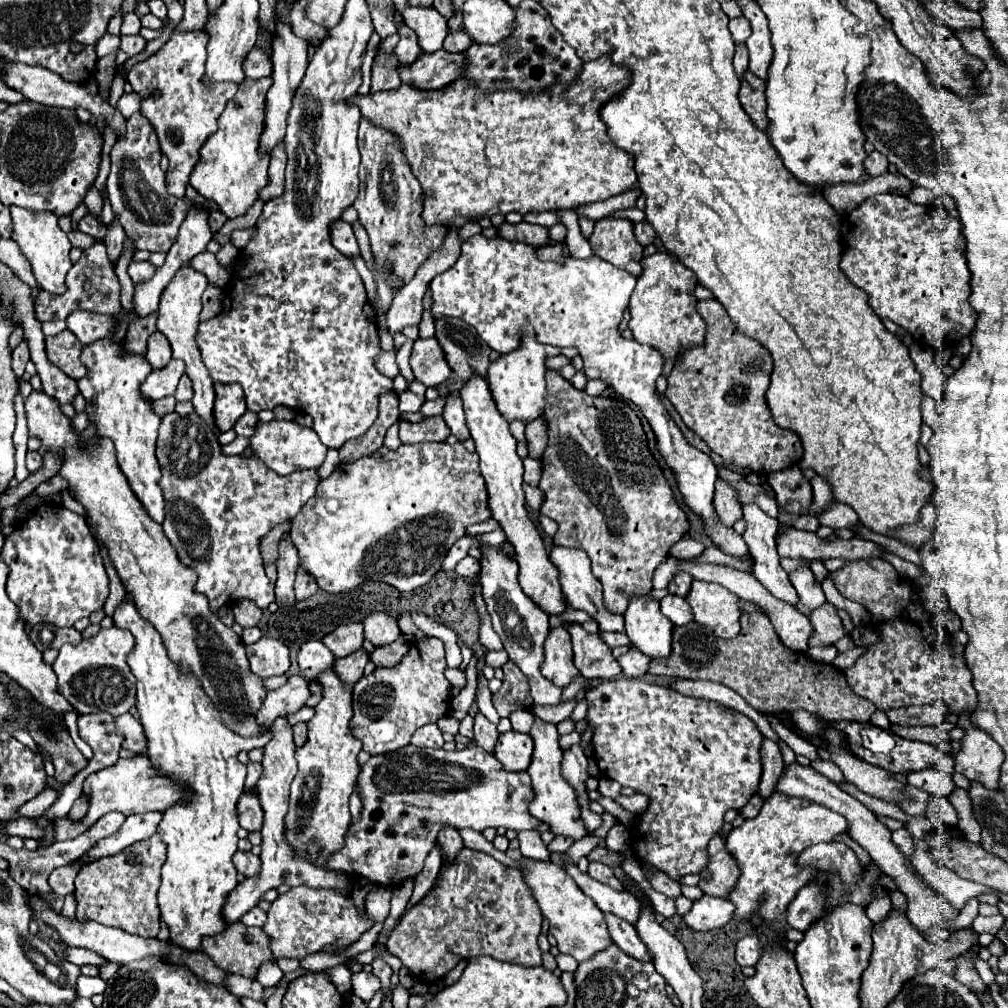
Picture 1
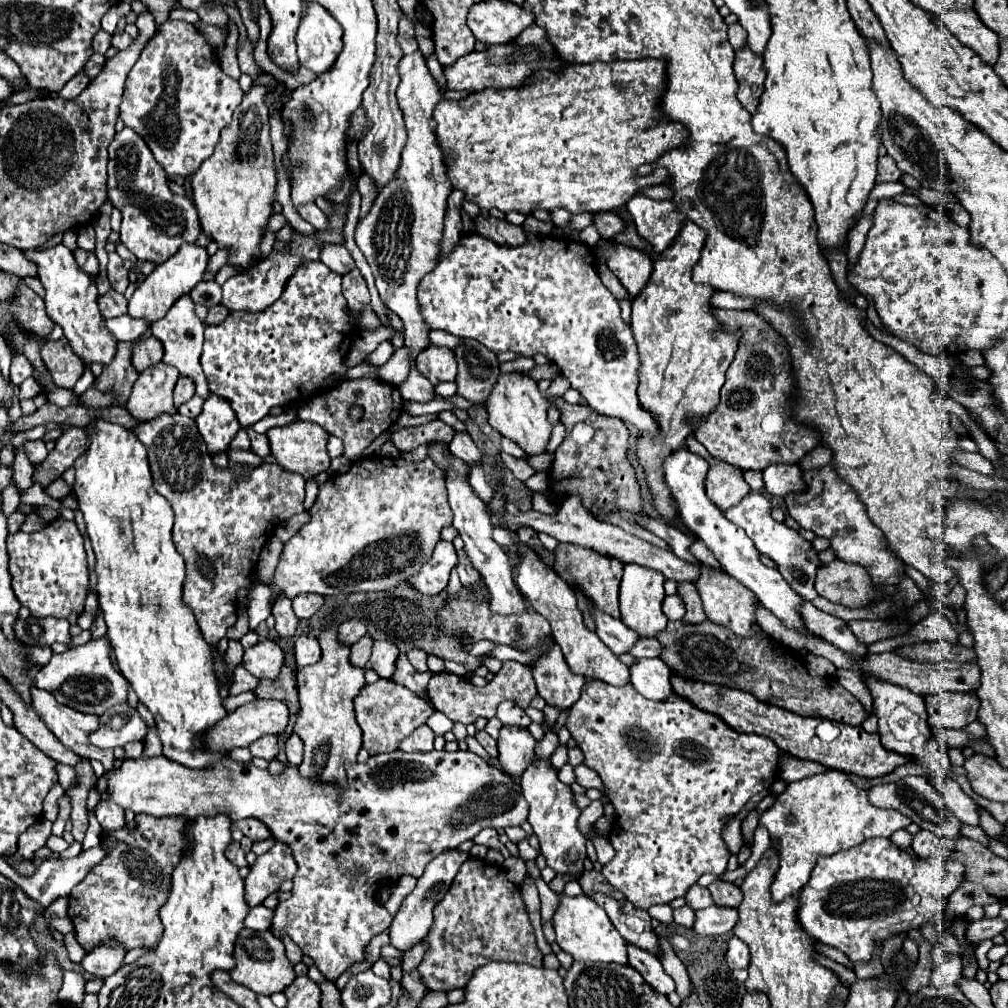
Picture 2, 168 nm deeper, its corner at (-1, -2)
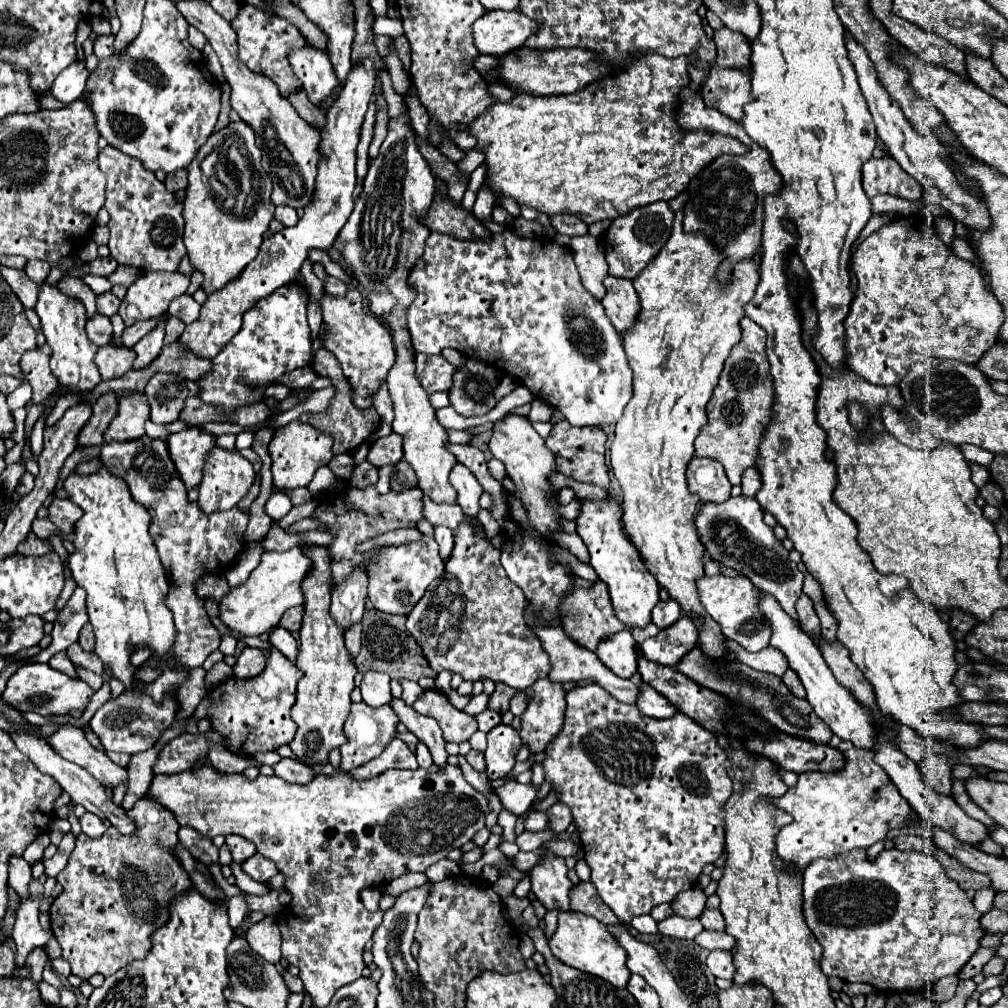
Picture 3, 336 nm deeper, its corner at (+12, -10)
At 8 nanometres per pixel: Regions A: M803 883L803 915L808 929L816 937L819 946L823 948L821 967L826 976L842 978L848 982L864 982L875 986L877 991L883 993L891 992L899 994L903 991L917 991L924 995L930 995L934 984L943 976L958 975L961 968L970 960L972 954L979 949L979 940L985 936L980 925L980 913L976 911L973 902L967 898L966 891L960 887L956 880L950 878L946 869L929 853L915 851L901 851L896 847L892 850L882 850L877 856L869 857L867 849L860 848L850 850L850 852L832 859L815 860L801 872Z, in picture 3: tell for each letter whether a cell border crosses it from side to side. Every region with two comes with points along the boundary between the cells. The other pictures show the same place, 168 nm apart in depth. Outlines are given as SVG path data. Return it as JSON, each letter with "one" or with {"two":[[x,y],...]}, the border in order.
{"A":"one"}

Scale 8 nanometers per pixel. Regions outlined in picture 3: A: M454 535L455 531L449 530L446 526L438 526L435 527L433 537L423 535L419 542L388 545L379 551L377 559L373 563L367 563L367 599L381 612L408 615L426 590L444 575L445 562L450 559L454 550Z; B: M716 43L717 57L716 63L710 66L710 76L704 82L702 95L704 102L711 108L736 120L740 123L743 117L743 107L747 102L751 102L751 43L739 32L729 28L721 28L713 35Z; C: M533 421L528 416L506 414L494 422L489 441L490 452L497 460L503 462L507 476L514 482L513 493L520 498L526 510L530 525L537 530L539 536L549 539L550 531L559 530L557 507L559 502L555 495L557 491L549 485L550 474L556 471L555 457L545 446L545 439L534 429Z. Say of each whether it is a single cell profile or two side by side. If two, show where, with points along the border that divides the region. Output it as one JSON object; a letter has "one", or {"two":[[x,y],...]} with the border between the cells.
{"A":{"two":[[433,536],[438,545],[438,555],[444,562]]},"B":{"two":[[715,63],[725,68],[746,69],[750,71]]},"C":"one"}

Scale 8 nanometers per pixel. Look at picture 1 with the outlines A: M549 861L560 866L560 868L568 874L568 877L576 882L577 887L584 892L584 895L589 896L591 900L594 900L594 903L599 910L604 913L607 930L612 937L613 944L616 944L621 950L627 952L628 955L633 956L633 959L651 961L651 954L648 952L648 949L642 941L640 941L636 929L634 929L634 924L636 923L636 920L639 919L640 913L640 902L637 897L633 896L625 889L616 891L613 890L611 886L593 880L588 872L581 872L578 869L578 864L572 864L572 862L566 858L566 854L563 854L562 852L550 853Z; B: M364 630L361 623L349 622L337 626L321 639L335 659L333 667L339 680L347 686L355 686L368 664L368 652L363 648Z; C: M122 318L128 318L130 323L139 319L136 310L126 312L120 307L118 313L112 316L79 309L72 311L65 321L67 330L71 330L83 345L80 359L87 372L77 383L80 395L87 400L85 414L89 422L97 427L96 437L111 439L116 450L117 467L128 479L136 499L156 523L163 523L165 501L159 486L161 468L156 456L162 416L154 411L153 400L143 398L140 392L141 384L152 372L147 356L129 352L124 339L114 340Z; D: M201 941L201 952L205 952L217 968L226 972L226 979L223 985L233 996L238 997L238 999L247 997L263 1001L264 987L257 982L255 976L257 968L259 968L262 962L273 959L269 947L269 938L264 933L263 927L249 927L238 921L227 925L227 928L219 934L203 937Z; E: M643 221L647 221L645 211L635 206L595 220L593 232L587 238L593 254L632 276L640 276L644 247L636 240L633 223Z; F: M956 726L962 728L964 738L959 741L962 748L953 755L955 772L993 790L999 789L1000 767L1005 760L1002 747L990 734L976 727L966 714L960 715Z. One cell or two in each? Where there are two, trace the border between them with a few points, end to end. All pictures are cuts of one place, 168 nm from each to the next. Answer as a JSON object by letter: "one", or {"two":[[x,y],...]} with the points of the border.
{"A":{"two":[[604,913],[609,911],[620,918],[626,919],[633,925]]},"B":{"two":[[362,648],[348,655],[335,660]]},"C":{"two":[[112,316],[112,327],[107,333],[102,338],[94,339],[83,345]]},"D":{"two":[[226,973],[233,972],[254,978]]},"E":{"two":[[608,216],[625,217],[633,222]]},"F":"one"}

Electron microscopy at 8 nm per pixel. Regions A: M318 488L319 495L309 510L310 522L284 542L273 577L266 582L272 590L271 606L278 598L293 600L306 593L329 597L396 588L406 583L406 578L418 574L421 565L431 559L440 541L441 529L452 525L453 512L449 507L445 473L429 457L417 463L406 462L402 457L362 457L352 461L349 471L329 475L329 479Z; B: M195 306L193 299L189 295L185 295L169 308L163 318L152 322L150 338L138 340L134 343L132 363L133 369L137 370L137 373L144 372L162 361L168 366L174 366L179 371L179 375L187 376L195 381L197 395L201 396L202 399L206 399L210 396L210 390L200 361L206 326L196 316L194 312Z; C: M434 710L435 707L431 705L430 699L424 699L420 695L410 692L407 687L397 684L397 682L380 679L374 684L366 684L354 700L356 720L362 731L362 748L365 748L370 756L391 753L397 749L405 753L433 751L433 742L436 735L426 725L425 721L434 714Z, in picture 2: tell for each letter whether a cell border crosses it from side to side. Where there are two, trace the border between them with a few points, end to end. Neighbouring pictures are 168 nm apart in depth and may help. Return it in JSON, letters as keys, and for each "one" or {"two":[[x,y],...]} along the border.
{"A":"one","B":{"two":[[151,335],[162,346],[162,360]]},"C":{"two":[[425,725],[419,725],[397,745],[398,748]]}}

